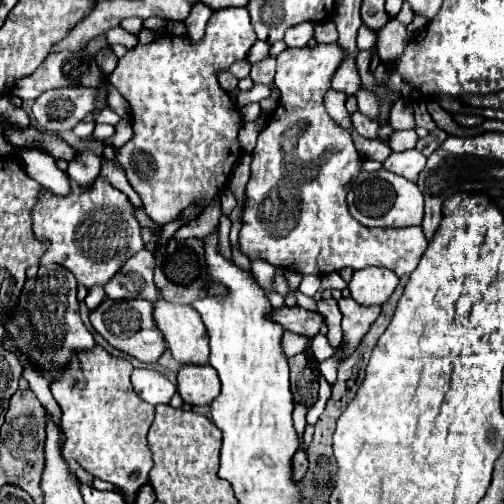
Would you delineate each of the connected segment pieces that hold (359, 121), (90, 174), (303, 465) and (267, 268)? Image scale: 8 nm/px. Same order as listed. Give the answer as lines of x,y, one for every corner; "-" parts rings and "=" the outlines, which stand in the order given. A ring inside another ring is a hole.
353,113
353,127
357,129
359,135
367,137
367,139
377,139
379,135
379,123
371,121
369,117
363,117
363,113
=
87,149
87,151
81,151
73,157
73,161
69,161
69,177
81,185
91,185
95,181
95,177
99,177
99,169
101,169
101,163
99,163
99,157
=
299,449
293,457
293,479
299,481
299,479
303,479
305,473
307,473
307,453
303,449
=
255,259
251,262
251,269
262,288
268,291
275,290
273,287
275,267
261,259

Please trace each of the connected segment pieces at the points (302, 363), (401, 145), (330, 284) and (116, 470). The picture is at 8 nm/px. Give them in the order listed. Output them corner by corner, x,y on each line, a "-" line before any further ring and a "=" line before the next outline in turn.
297,353
289,357
289,367
291,367
291,391
295,401
313,405
313,401
317,399
319,383
315,381
315,375
307,365
305,353
=
411,129
411,131
395,131
391,133
389,137
389,147
391,151
407,151
407,149
413,149
415,143
417,143
417,133
=
338,272
329,273
322,276
319,291
317,291
313,298
316,302
318,302
322,299
322,292
325,289
338,289
342,291
347,287
348,283
341,278
=
97,345
93,351
75,355
71,359
71,365
63,369
63,377
57,381
51,381
51,393
63,409
63,433
67,437
63,443
63,457
67,461
75,459
93,477
115,485
129,503
135,501
137,491
147,483
149,471
153,467
151,451
147,447
147,431
155,417
155,407
145,403
133,391
131,371
133,371
133,365
127,359
113,357
103,347

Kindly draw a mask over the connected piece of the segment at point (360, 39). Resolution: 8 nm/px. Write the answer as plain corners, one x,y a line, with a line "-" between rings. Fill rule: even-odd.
365,25
359,27
359,33
357,33
357,47
359,47
359,49
373,49
375,39
377,39
377,37
375,37
373,31
369,31

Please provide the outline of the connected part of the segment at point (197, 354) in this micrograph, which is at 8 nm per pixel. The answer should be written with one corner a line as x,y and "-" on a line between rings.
163,299
153,309
155,325
179,363
205,365
209,361
209,341
205,325
191,305
171,305

